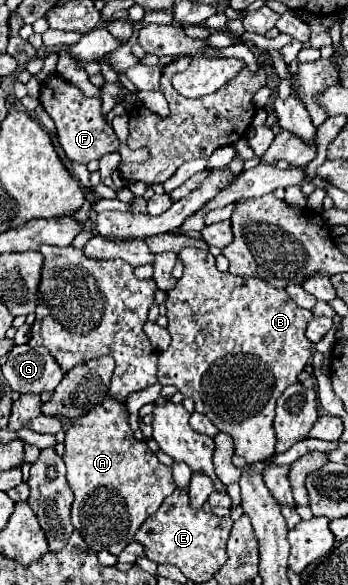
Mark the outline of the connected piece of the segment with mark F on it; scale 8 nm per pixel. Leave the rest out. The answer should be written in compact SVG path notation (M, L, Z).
M54 72L42 82L38 100L44 106L44 110L52 116L56 130L58 130L58 142L62 144L62 148L70 160L88 164L90 160L100 160L104 154L118 152L120 142L118 142L112 126L106 122L106 118L102 114L100 98L84 96L82 90L78 90L72 82L64 80L62 76L58 76Z

